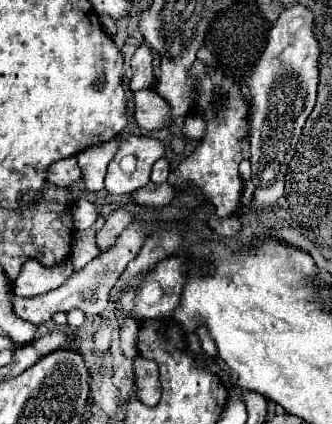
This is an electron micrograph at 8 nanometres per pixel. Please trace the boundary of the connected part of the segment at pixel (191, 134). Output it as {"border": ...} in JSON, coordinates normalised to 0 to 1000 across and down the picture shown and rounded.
{"border":[[[566,271],[566,276],[554,281],[554,304],[548,304],[554,323],[596,333],[596,328],[608,323],[608,309],[614,309],[614,281],[608,281],[608,276]]]}

